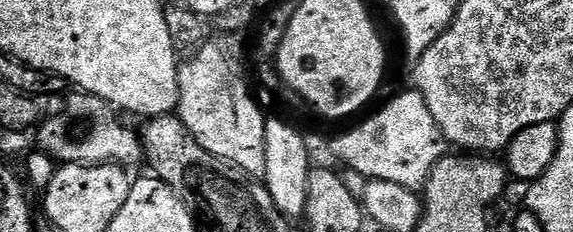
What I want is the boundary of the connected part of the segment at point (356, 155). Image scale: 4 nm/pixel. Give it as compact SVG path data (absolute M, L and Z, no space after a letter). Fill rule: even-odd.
M416 91L401 93L394 101L389 101L374 117L366 119L362 125L354 127L350 133L333 141L333 153L342 161L341 165L359 171L363 176L375 181L399 183L399 187L420 190L429 181L433 168L446 156L447 142L441 129L435 123L435 115L427 108L423 95Z

